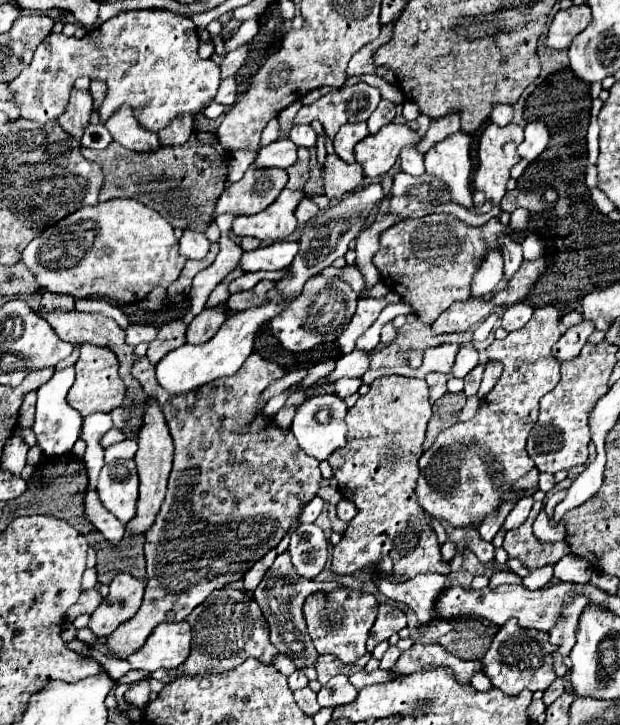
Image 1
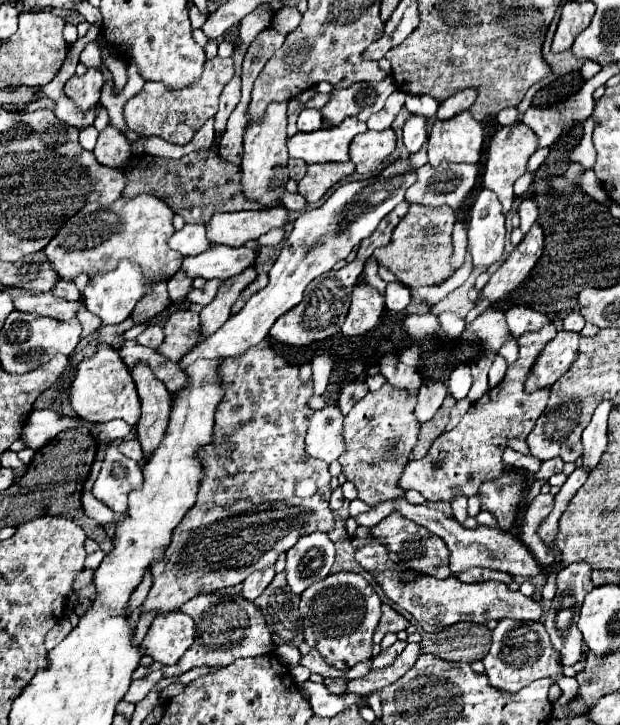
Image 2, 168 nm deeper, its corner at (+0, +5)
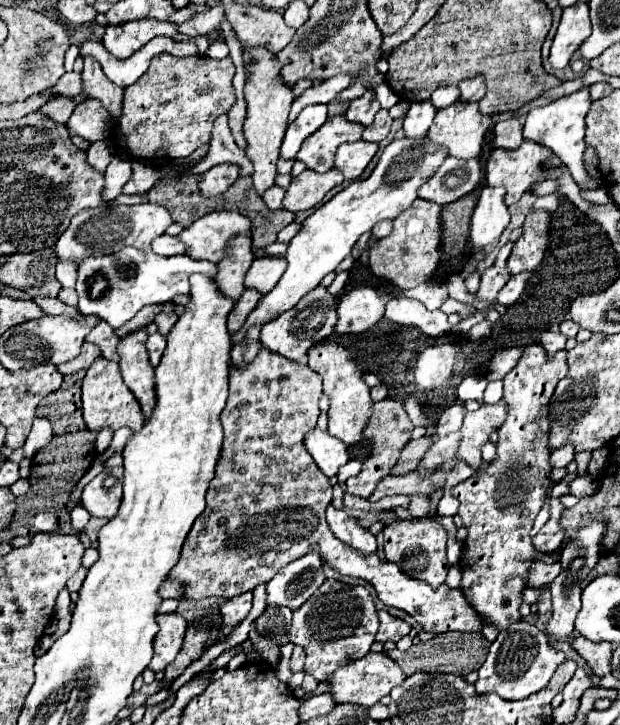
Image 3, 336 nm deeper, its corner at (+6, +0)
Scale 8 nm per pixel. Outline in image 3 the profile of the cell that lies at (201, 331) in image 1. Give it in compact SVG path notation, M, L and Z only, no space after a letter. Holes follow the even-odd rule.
M236 236L228 242L228 256L218 262L220 274L216 276L218 290L222 296L230 300L238 300L244 292L244 276L254 262L252 254L252 238L250 236Z

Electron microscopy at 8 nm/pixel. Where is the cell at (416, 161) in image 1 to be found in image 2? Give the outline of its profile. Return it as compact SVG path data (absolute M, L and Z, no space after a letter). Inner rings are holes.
M410 115L406 125L404 125L404 135L402 141L406 145L406 149L410 153L418 153L420 147L426 143L428 139L428 131L426 131L426 117L424 115Z

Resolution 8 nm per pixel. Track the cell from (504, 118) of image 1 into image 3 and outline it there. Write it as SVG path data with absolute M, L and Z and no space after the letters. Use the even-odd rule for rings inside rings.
M518 118L500 120L494 126L494 144L498 148L518 148L522 142L522 124Z

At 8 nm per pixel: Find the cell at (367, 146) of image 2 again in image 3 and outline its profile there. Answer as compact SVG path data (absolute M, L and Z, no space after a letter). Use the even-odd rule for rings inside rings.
M358 140L354 144L342 144L338 148L334 166L338 166L338 170L344 174L344 178L348 182L352 182L352 180L360 178L360 174L370 164L370 160L374 158L376 152L378 152L378 144L376 142Z

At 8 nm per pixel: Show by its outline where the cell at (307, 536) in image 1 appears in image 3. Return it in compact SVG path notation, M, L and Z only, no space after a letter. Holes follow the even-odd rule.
M310 550L302 558L284 566L268 584L268 604L288 606L290 610L300 608L314 590L326 580L322 570L322 558L318 550Z

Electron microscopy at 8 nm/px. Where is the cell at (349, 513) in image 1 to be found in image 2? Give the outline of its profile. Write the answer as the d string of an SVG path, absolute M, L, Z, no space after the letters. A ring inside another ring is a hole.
M360 499L350 501L350 513L352 517L366 527L374 527L378 525L378 521L386 519L390 513L398 511L402 517L426 527L428 531L436 533L438 537L444 539L448 551L450 551L450 569L452 573L460 573L468 567L480 565L480 567L490 567L496 571L506 571L510 575L518 575L518 577L536 577L540 573L544 573L544 567L534 559L534 555L530 553L530 549L526 549L526 545L522 545L522 541L518 537L512 537L510 533L502 533L500 529L494 527L476 527L476 529L466 529L462 527L454 517L446 517L442 511L430 509L426 505L412 505L406 499L396 499L396 501L382 501L378 505L368 505Z

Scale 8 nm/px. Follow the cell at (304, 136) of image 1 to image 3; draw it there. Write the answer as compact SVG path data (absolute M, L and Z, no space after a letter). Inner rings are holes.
M326 104L306 106L306 110L302 110L298 118L288 126L282 148L280 148L280 156L294 160L296 152L300 150L300 144L310 134L314 134L324 122L326 122Z

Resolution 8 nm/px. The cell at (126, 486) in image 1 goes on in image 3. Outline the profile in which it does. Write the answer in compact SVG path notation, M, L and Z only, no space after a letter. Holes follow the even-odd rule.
M106 468L82 492L82 504L92 516L114 518L122 500L122 474L124 468Z

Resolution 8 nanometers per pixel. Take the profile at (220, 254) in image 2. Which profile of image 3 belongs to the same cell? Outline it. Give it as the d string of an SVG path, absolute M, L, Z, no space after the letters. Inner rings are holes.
M124 248L116 254L108 254L102 258L86 258L78 266L78 282L76 282L76 292L80 296L78 310L84 316L92 314L106 320L116 330L124 322L132 320L136 312L148 304L164 304L174 300L174 296L178 294L190 294L188 278L196 272L216 278L218 264L208 260L194 260L186 254L170 258L158 256L154 252L140 254L136 248ZM96 276L102 276L106 280L106 286L98 294L92 294Z

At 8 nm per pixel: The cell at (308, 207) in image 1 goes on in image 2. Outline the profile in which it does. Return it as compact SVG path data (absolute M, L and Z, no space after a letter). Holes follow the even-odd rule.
M282 193L282 197L280 197L280 203L288 209L288 211L304 211L306 207L308 207L308 203L306 203L306 199L302 197L302 195L298 195L298 193Z

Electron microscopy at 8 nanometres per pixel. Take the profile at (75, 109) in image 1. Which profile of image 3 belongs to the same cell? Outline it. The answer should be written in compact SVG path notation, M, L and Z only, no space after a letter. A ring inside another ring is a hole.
M84 58L84 70L82 70L82 94L86 98L94 98L100 100L102 106L110 112L110 116L114 120L120 118L122 112L122 94L124 90L120 86L116 86L114 82L110 82L100 64L92 58Z

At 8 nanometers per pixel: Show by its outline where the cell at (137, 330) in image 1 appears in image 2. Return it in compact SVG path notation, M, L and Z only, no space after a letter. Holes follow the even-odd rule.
M154 325L154 327L148 327L138 339L136 339L140 345L144 347L150 347L150 349L158 349L158 345L162 345L164 341L164 333L162 333L162 327Z

